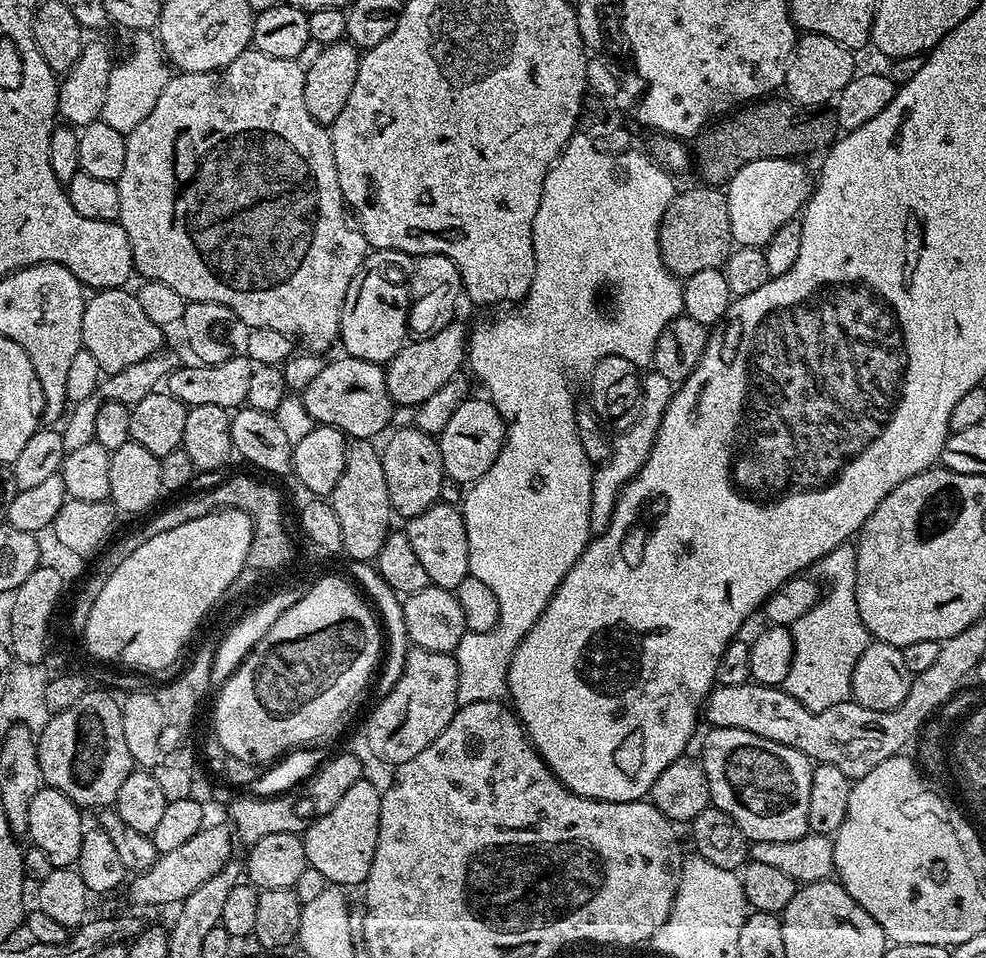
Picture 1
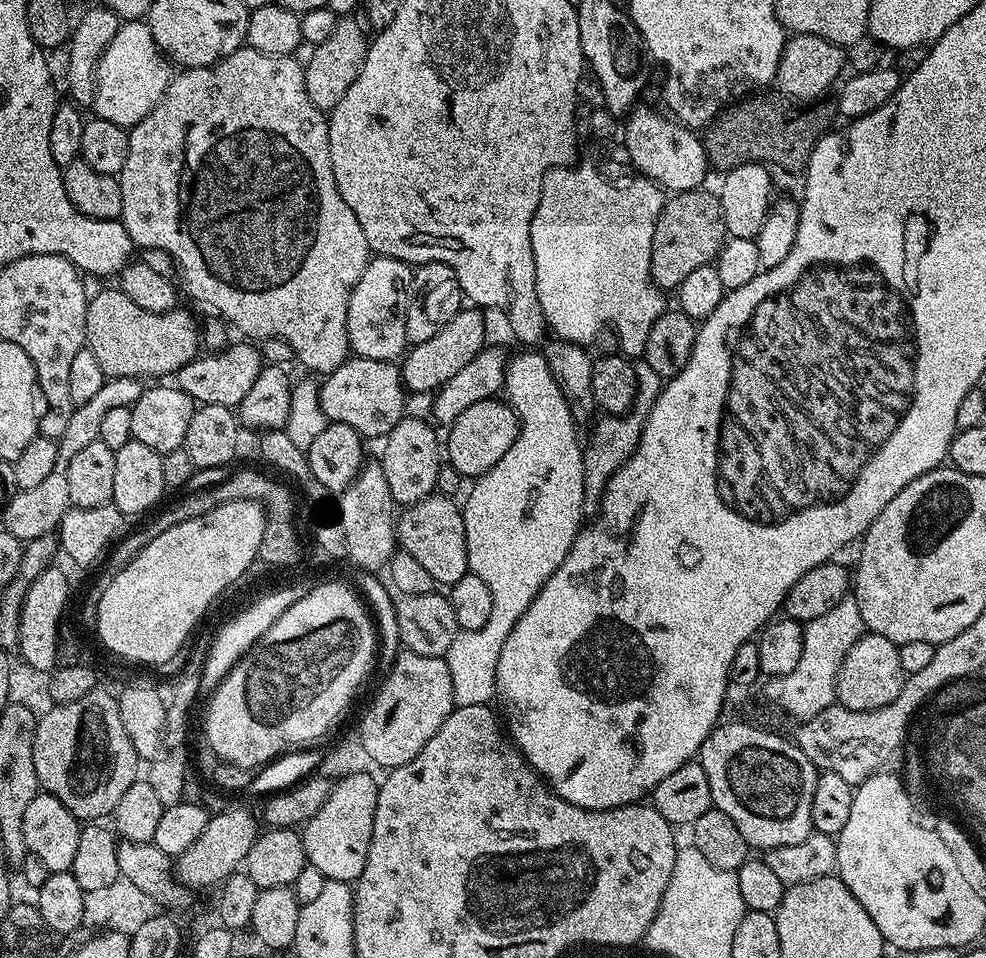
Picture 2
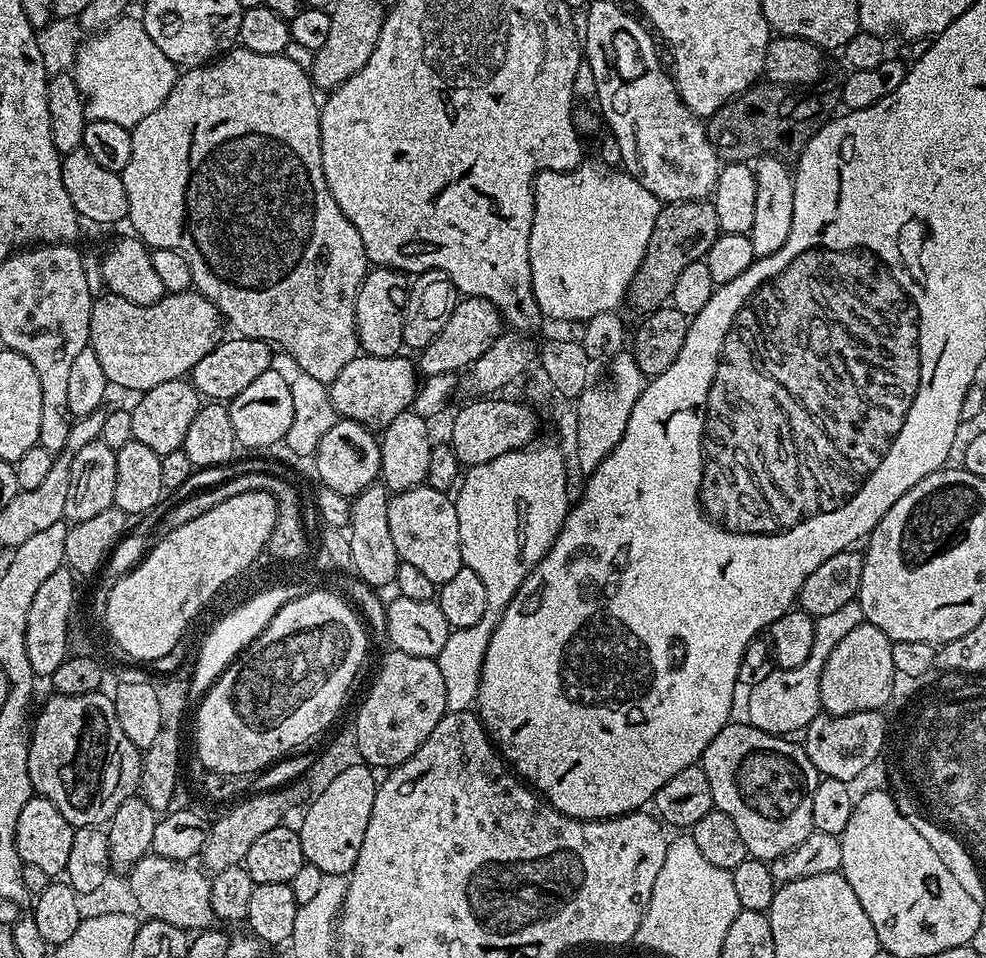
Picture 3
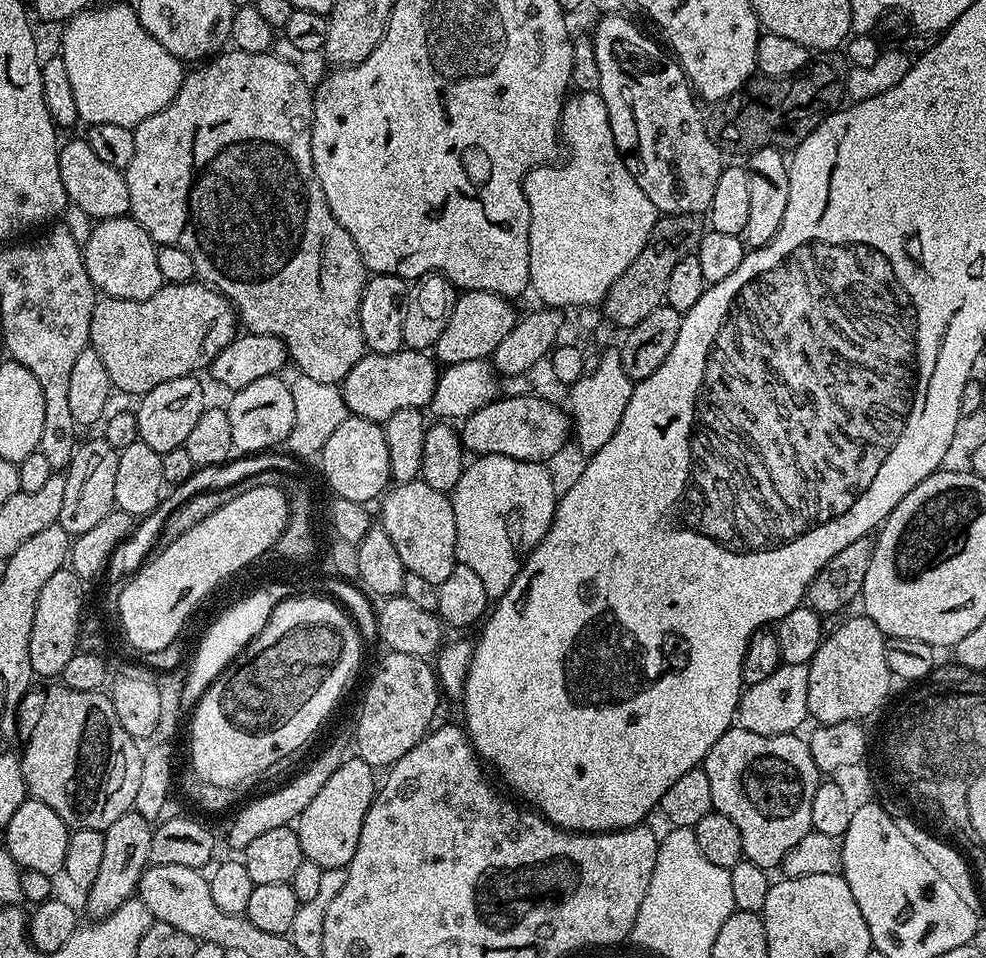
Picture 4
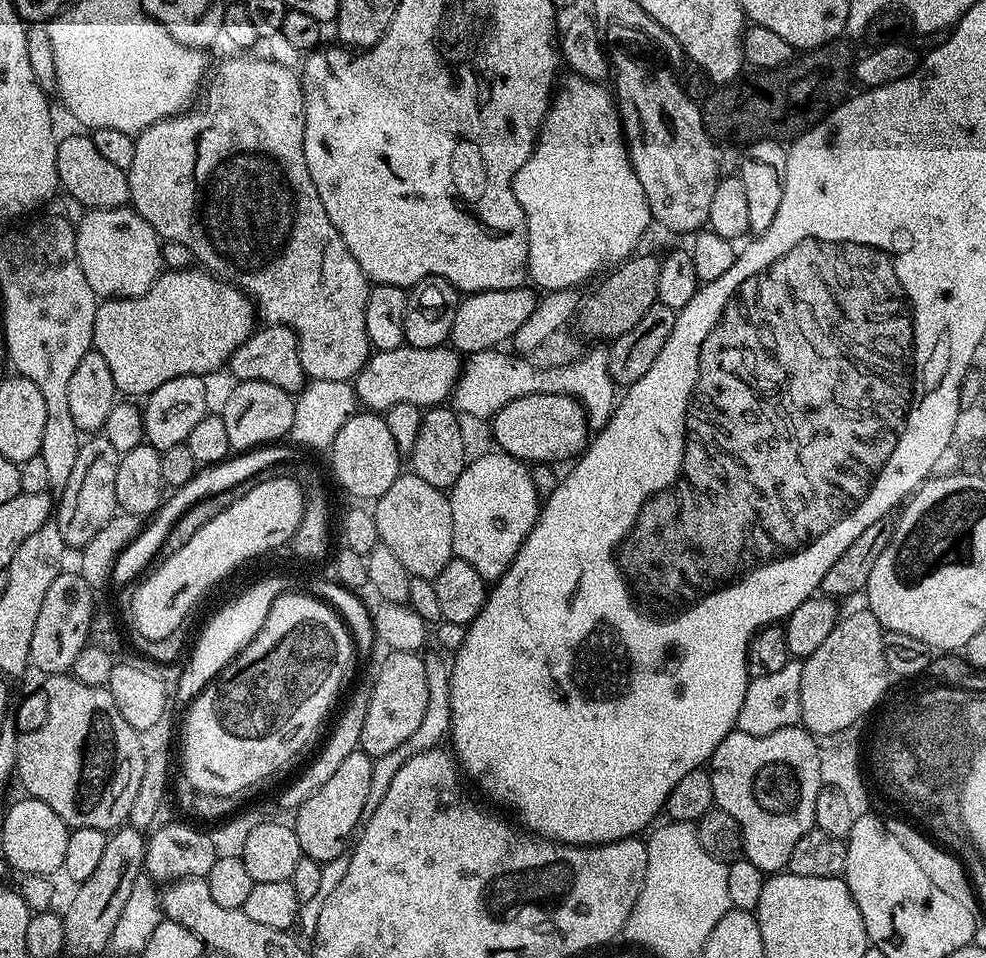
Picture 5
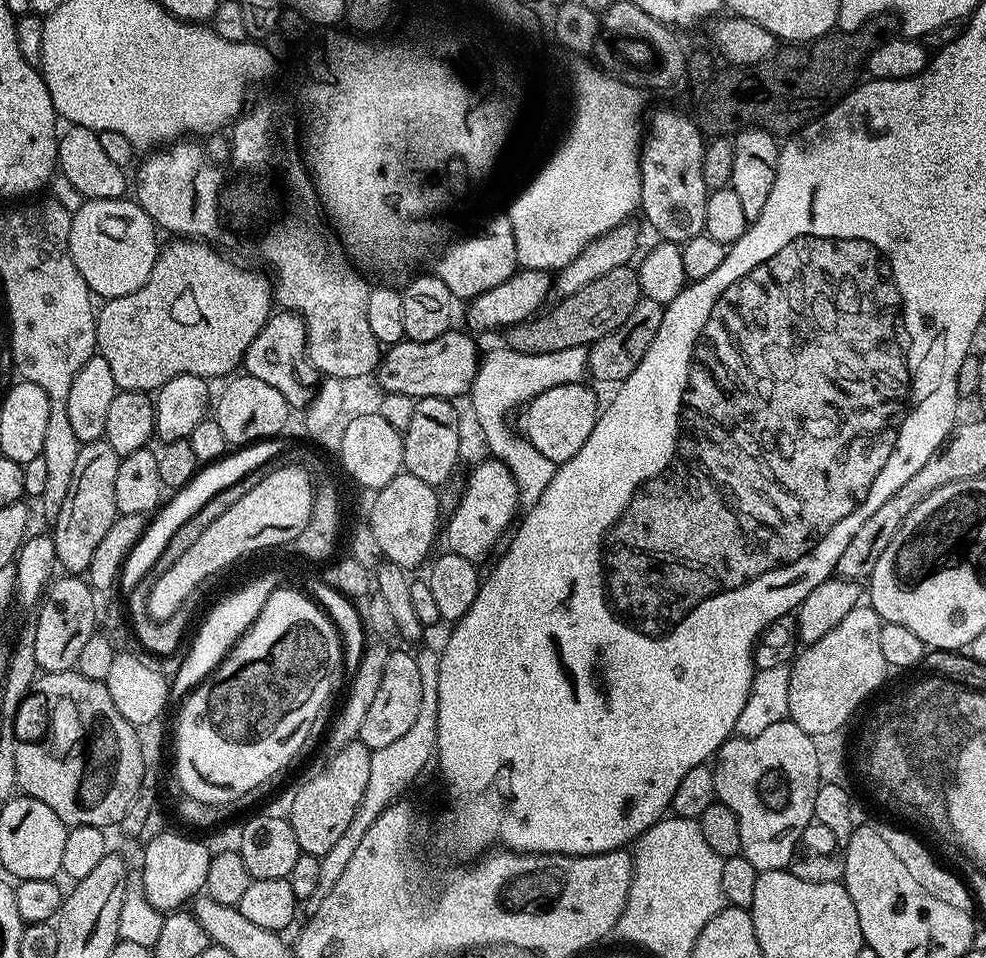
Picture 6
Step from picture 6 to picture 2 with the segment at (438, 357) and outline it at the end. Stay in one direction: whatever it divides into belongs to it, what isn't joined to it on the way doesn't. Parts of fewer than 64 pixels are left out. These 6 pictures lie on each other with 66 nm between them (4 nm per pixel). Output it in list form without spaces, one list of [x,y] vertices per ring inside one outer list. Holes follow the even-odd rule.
[[[356,356],[344,361],[338,370],[327,373],[323,377],[324,382],[319,385],[320,404],[325,412],[325,418],[328,422],[334,424],[345,424],[353,428],[361,438],[368,436],[377,436],[383,438],[388,435],[390,430],[398,421],[403,420],[404,414],[404,397],[406,389],[403,380],[400,379],[400,368],[391,360],[371,360]]]

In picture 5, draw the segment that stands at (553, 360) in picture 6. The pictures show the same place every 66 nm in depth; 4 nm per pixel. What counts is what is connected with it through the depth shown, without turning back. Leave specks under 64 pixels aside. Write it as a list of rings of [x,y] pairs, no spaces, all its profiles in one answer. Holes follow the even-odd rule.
[[[596,347],[600,348],[590,349],[585,356],[580,356],[577,360],[569,359],[564,362],[569,364],[564,364],[561,368],[535,368],[528,358],[521,358],[507,351],[500,352],[504,350],[496,348],[473,352],[463,361],[455,387],[451,390],[451,403],[457,413],[488,422],[498,410],[502,410],[502,406],[506,406],[506,402],[514,398],[522,398],[535,392],[560,392],[563,396],[573,396],[584,407],[589,429],[602,429],[616,410],[618,386],[608,373],[607,347]]]

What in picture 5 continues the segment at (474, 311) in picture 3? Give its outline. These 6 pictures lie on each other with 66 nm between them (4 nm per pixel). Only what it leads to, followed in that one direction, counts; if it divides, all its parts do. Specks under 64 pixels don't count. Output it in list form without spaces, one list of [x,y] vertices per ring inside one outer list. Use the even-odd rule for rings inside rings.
[[[528,286],[465,295],[454,314],[454,326],[450,326],[448,340],[451,347],[461,354],[471,354],[503,345],[500,344],[503,340],[504,343],[511,341],[518,326],[522,326],[522,322],[526,322],[526,318],[534,314],[537,299],[537,293]]]

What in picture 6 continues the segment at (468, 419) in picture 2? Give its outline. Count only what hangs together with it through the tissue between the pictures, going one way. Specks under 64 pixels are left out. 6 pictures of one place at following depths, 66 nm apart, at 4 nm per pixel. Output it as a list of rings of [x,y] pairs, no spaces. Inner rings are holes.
[[[581,382],[554,386],[524,405],[520,428],[524,431],[529,446],[540,455],[537,457],[559,466],[574,458],[574,454],[586,446],[586,438],[590,438],[596,418],[602,411],[601,401],[596,401],[595,390],[586,385],[587,383]]]

